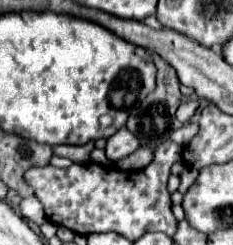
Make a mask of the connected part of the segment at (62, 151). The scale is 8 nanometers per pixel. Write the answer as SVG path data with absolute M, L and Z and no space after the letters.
M89 141L85 145L57 145L57 147L53 147L53 153L59 157L67 157L73 163L85 163L85 161L89 161L89 153L93 151L93 147L95 147L93 141Z

